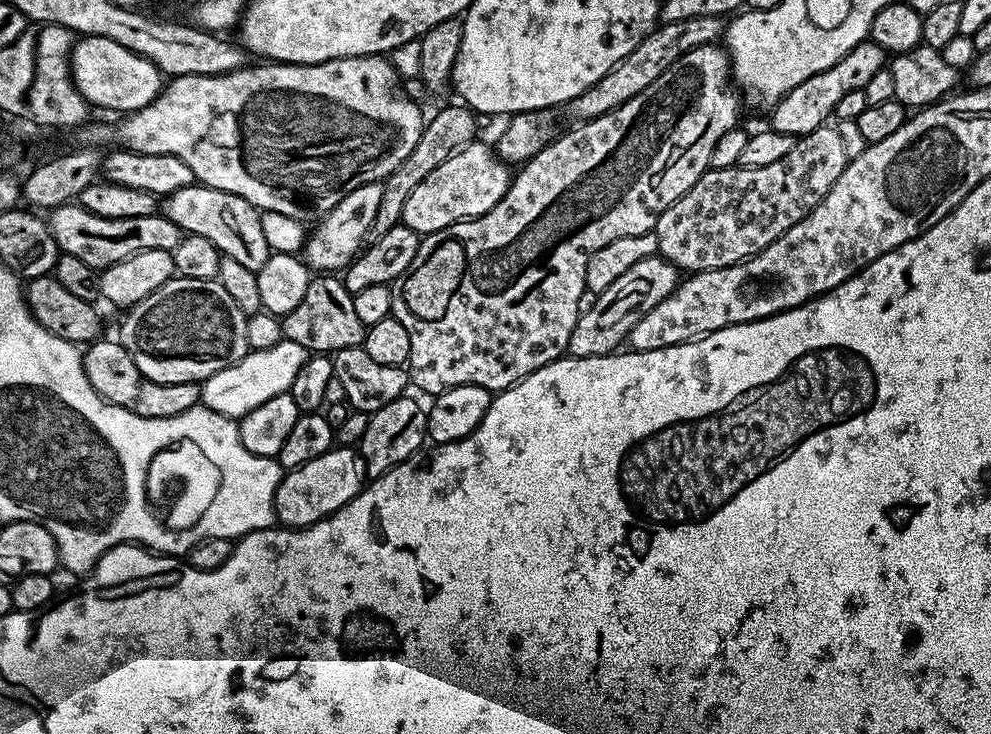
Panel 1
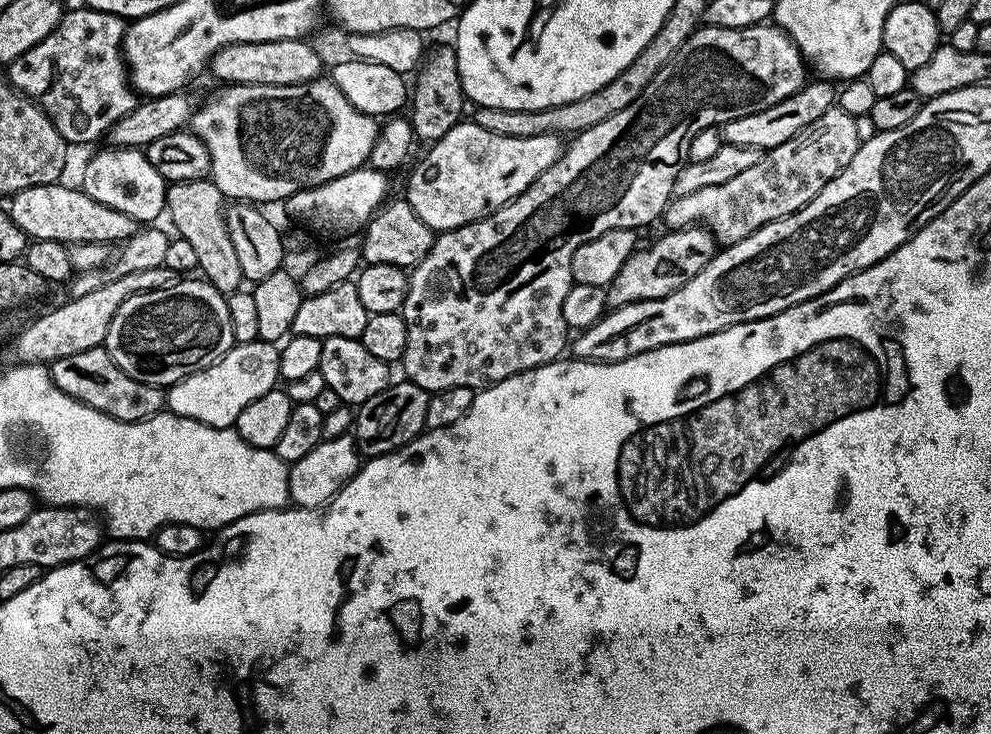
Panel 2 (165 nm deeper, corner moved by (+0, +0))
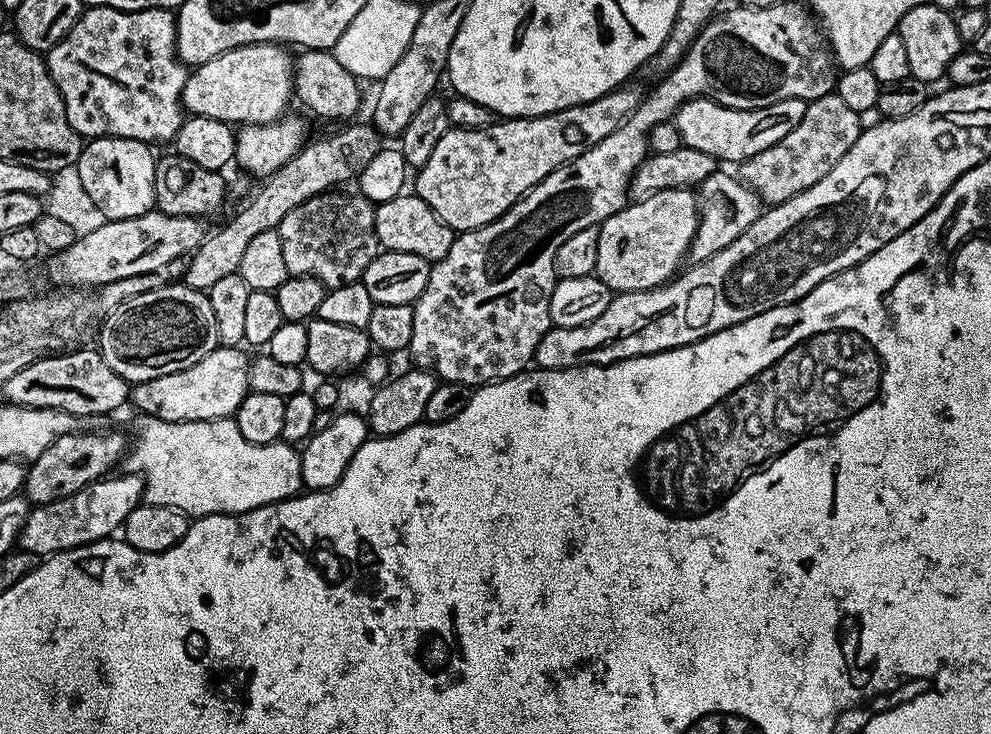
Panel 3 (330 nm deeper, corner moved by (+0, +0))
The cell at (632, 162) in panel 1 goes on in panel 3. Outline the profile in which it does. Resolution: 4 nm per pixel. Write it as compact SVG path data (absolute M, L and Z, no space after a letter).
M782 2L778 6L770 6L769 8L745 8L737 6L727 12L721 11L719 15L711 20L700 31L696 40L688 47L688 51L670 72L663 77L664 80L652 93L645 95L641 99L636 111L628 117L626 123L618 130L614 130L614 134L610 134L610 138L602 138L602 142L598 142L598 146L594 146L590 150L586 150L578 158L574 158L570 162L566 162L560 168L555 168L546 178L542 178L542 182L538 182L524 196L520 197L520 201L513 208L508 208L494 222L490 222L481 228L475 228L469 232L461 232L457 235L456 241L450 246L450 251L446 253L446 258L435 261L430 270L430 282L426 282L426 290L422 290L422 294L414 305L414 338L410 338L410 346L407 355L412 356L412 364L420 368L423 372L430 372L440 382L458 382L469 386L479 386L482 384L494 384L497 380L505 380L511 376L516 376L519 372L525 371L535 361L536 351L538 350L538 342L542 342L542 338L548 333L548 329L553 327L550 318L550 294L554 294L554 286L557 282L556 274L556 255L558 254L558 246L562 246L562 242L566 242L566 238L571 238L574 234L578 234L578 230L586 230L603 224L606 218L610 218L614 214L618 214L618 210L622 210L624 205L630 200L630 185L632 176L638 170L638 166L649 155L650 152L650 133L652 129L659 124L671 121L675 117L676 111L680 106L688 100L697 100L700 96L707 96L709 100L718 102L727 108L734 110L758 110L766 106L774 106L774 102L782 102L790 98L798 98L799 100L813 101L823 96L829 95L835 89L836 77L838 75L837 65L834 63L831 48L828 47L828 41L817 21L810 18L810 12L807 7L804 8L800 4L788 4Z

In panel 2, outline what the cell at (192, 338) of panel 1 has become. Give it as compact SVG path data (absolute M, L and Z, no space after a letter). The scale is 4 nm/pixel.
M180 278L167 288L139 292L114 314L103 347L130 378L171 386L182 378L218 362L233 346L226 296L204 278Z

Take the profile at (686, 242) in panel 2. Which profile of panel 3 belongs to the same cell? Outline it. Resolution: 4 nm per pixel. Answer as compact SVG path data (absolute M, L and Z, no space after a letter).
M717 170L698 186L700 221L687 254L687 259L692 264L702 264L714 254L726 250L726 246L730 246L730 242L738 239L760 217L762 201L757 196L756 191L748 187L743 180L737 178L733 173L732 176L728 172Z

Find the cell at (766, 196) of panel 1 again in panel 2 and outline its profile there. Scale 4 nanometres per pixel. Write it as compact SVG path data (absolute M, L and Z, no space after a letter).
M838 106L828 108L822 118L798 130L794 138L786 138L782 146L767 149L754 166L742 170L742 174L730 178L730 182L722 182L722 186L705 186L702 190L694 190L694 194L669 200L663 223L668 223L669 229L703 225L724 246L742 242L742 238L754 234L754 230L794 214L810 203L822 186L829 184L850 158L858 154L862 143L860 124L861 121L846 114L846 110Z

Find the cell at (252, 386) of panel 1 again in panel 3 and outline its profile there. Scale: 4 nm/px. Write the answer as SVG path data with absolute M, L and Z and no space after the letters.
M218 346L202 362L194 362L194 366L178 374L162 374L162 378L135 385L130 392L131 407L136 407L137 413L166 422L231 417L250 391L250 356L243 351L240 346Z

